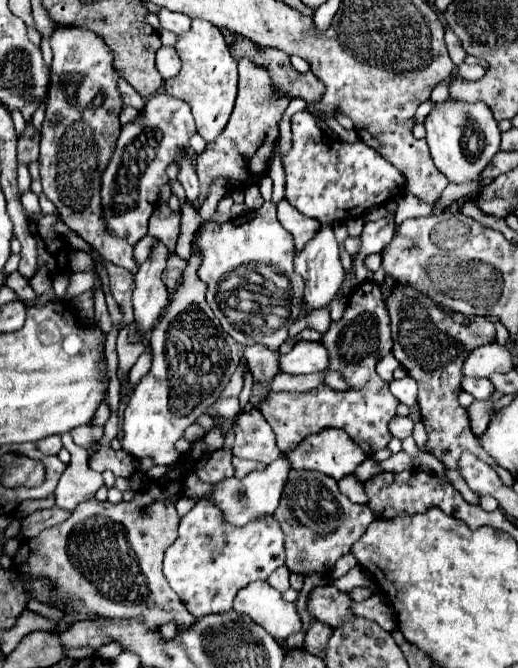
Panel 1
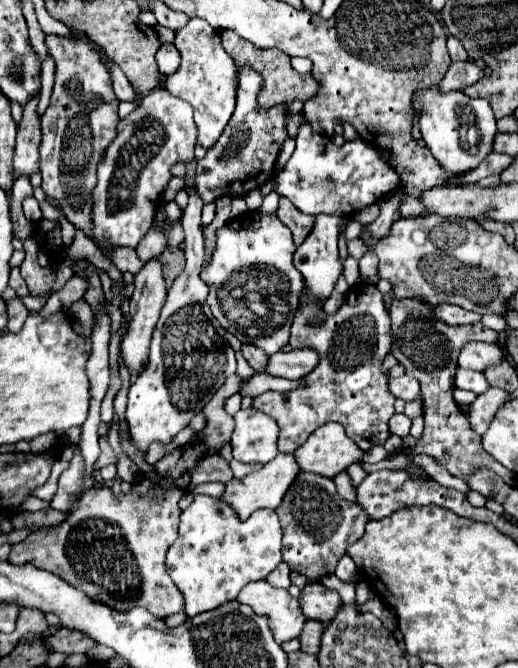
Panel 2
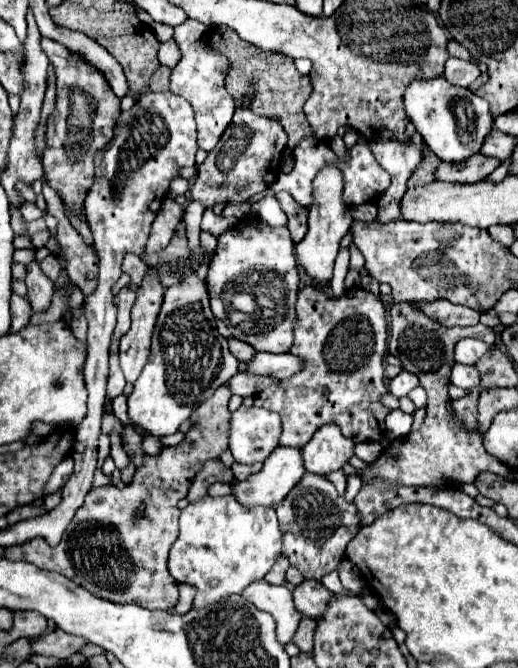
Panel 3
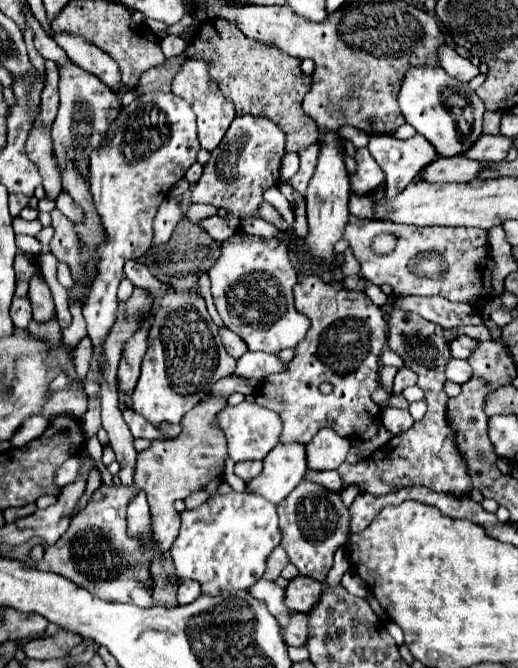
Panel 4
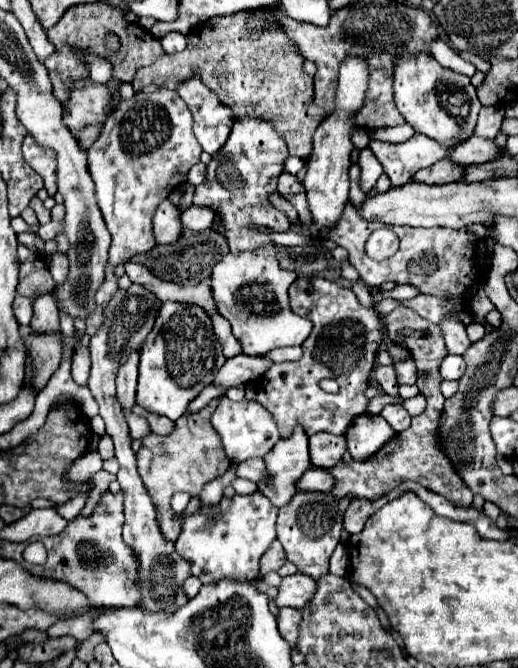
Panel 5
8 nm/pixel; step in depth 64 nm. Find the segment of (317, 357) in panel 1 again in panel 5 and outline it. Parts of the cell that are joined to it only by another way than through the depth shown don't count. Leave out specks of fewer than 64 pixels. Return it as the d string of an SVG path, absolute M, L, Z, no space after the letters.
M238 354L238 356L230 358L224 364L224 368L220 368L214 384L224 386L224 388L248 384L252 380L258 380L258 376L262 376L266 372L266 368L270 368L270 364L272 364L272 360L268 360L266 356Z

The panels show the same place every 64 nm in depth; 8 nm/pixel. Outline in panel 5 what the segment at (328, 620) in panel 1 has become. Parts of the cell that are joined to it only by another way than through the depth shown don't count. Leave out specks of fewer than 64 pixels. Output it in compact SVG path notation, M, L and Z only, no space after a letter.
M292 574L282 578L282 586L278 588L276 604L278 606L290 606L302 610L314 596L316 592L316 580L306 576L306 574Z

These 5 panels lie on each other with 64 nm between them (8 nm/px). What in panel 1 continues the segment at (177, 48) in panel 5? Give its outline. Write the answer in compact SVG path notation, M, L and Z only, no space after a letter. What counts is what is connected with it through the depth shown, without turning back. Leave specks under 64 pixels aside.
M162 46L156 52L156 68L158 68L158 72L162 74L164 80L174 78L180 72L180 58L178 58L176 50L168 48L168 46Z

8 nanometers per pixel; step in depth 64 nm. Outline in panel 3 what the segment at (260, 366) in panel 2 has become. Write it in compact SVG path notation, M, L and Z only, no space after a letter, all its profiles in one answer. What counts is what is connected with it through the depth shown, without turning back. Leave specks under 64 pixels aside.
M230 338L230 340L228 340L228 346L230 346L230 352L232 352L240 362L250 362L250 360L256 356L256 350L254 350L250 344L242 342L242 340Z

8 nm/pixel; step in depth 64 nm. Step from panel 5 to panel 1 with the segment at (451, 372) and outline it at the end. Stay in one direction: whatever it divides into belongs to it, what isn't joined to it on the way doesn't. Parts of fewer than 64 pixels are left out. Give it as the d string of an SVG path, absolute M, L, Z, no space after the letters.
M464 376L462 388L470 392L476 400L488 400L494 394L494 386L490 380L478 380L478 378L468 378Z

